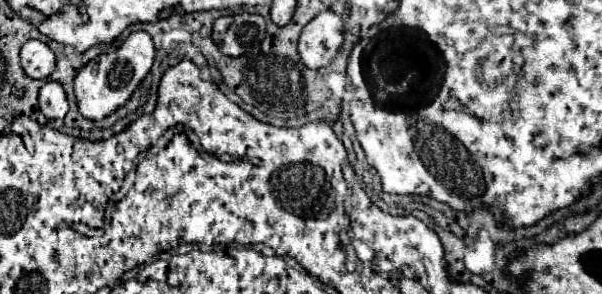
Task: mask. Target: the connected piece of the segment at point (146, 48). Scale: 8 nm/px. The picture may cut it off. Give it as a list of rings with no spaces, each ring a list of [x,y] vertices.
[[[133,31],[115,51],[101,53],[97,59],[89,61],[75,77],[75,95],[83,117],[97,121],[119,109],[149,73],[153,65],[153,57],[155,57],[155,47],[151,35],[145,31]]]

